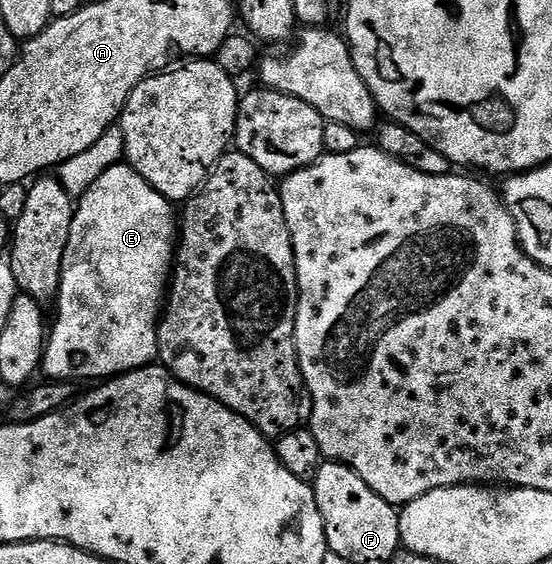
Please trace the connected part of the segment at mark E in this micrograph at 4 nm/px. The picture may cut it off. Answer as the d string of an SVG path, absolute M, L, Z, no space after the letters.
M118 164L107 168L107 172L103 172L103 176L99 176L99 180L95 180L95 184L91 184L91 188L87 193L81 195L79 201L76 203L73 211L73 223L71 224L71 236L67 240L67 252L63 256L63 268L65 269L61 273L61 291L57 294L57 301L55 303L55 309L57 309L57 323L52 323L51 329L47 334L47 345L45 348L45 358L41 361L41 370L43 371L44 377L49 380L78 380L77 378L97 378L96 380L108 380L116 378L122 374L129 373L130 370L140 370L142 366L148 366L158 357L159 351L157 349L157 328L163 317L163 303L167 298L167 287L171 282L171 271L175 266L175 251L179 246L179 218L178 215L173 215L175 210L174 203L170 202L169 199L161 195L158 190L153 187L152 184L143 176L139 176L137 171L128 164Z

